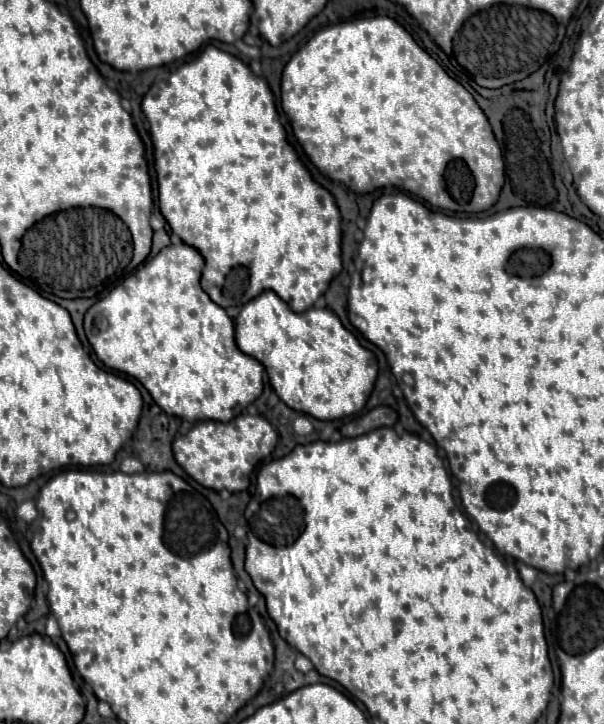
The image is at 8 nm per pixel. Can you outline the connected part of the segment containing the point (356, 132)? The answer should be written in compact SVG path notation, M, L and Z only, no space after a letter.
M373 17L373 19L359 19L349 23L337 23L331 27L325 27L315 37L311 37L305 47L301 47L291 61L283 69L281 77L281 107L291 119L291 129L297 139L297 143L303 147L305 155L311 159L311 163L329 179L345 183L355 193L371 193L381 187L397 187L405 189L423 201L427 201L433 207L455 211L455 213L481 213L489 209L497 199L499 191L503 187L505 177L505 165L501 159L501 149L493 137L491 125L485 117L485 113L475 103L473 95L455 79L451 79L435 59L431 59L415 41L413 37L393 19L389 17Z

